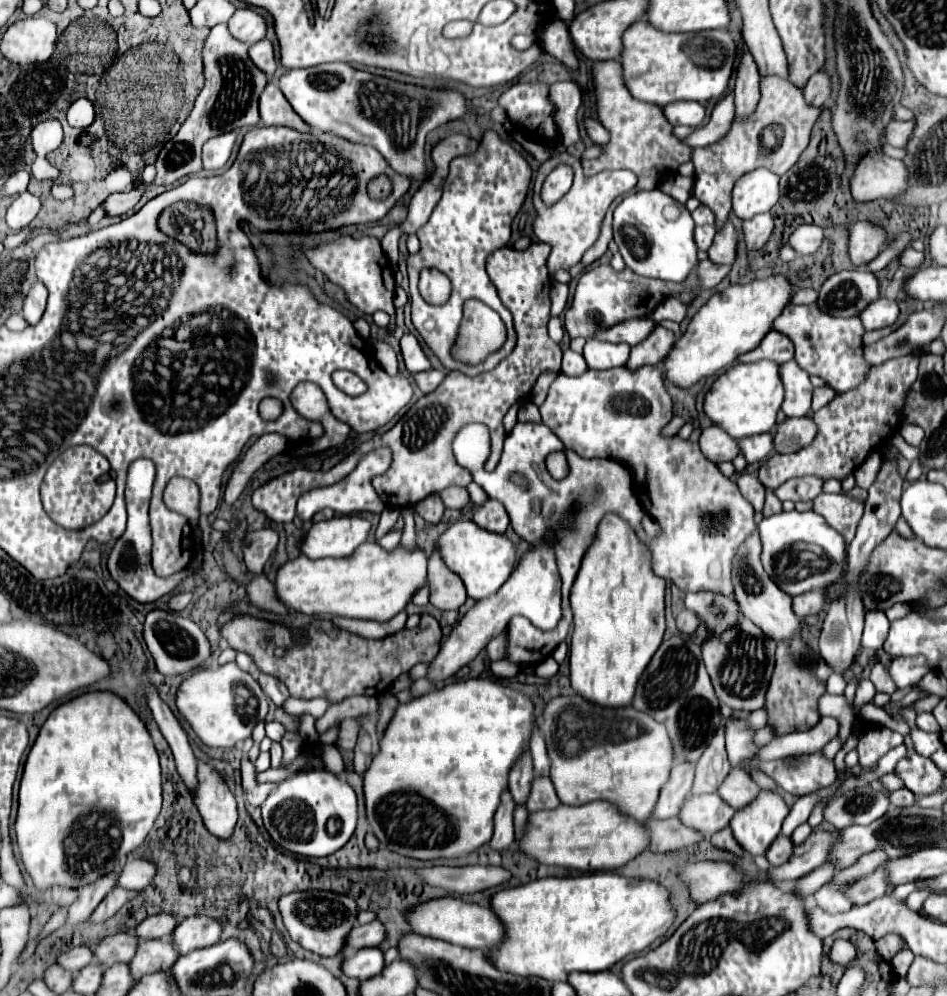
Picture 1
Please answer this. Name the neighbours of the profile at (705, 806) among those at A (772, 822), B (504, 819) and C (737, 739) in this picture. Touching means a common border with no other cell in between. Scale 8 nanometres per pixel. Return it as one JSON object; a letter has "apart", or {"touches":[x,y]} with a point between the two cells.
{"A":{"touches":[731,817]},"B":"apart","C":"apart"}

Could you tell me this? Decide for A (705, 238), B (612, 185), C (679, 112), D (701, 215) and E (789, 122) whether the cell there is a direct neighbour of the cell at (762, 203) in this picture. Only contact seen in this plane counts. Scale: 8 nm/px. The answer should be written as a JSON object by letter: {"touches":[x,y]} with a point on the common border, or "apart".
{"A":"apart","B":"apart","C":"apart","D":"apart","E":{"touches":[745,174]}}

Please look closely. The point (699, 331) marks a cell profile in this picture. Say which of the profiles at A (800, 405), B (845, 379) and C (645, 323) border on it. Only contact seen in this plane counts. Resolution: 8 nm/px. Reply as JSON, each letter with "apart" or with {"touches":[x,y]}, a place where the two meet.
{"A":"apart","B":{"touches":[778,316]},"C":"apart"}

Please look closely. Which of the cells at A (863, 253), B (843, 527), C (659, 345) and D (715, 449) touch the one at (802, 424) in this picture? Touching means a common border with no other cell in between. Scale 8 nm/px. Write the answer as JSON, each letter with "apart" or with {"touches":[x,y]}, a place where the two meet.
{"A":"apart","B":"apart","C":"apart","D":"apart"}

